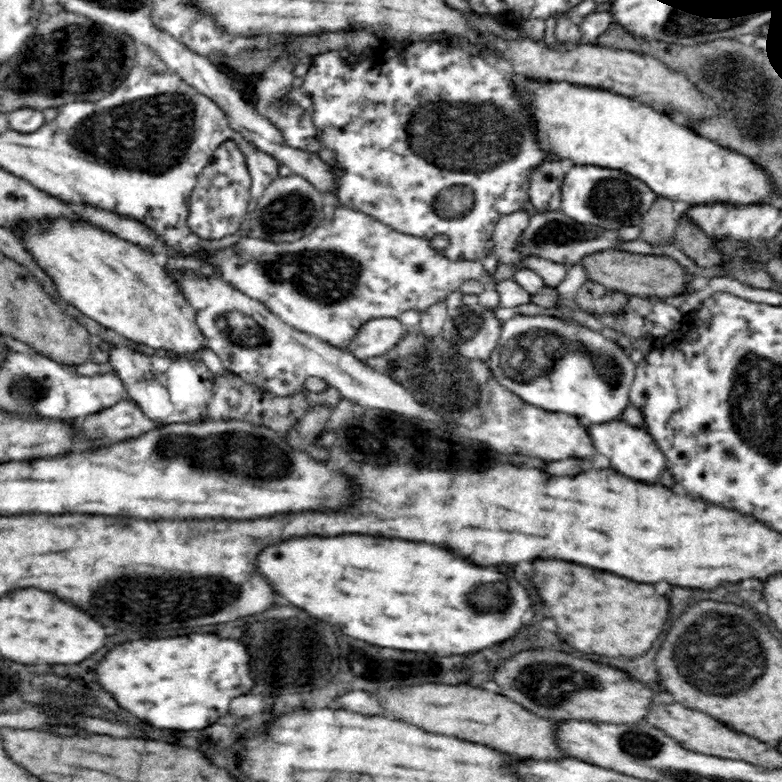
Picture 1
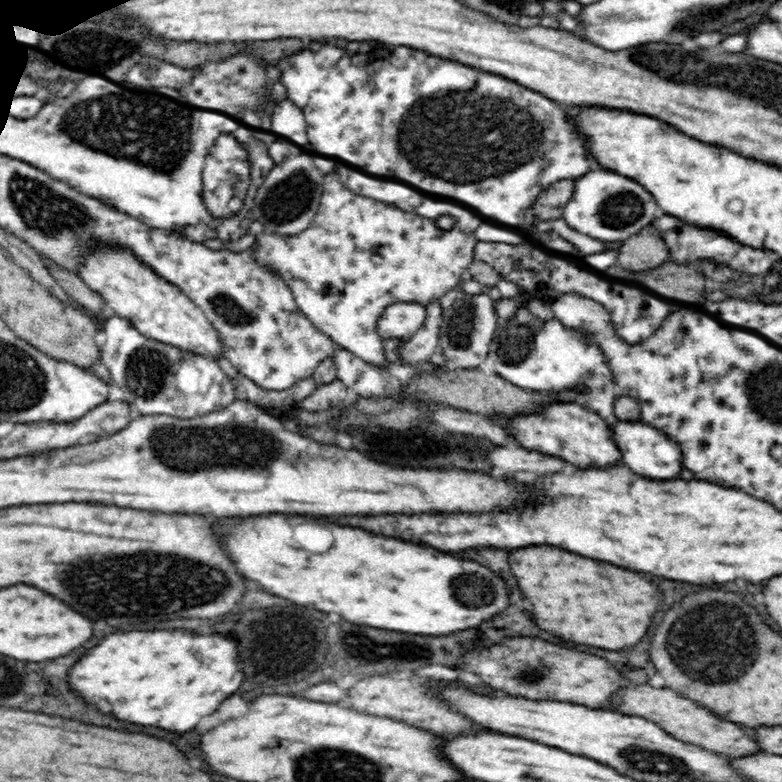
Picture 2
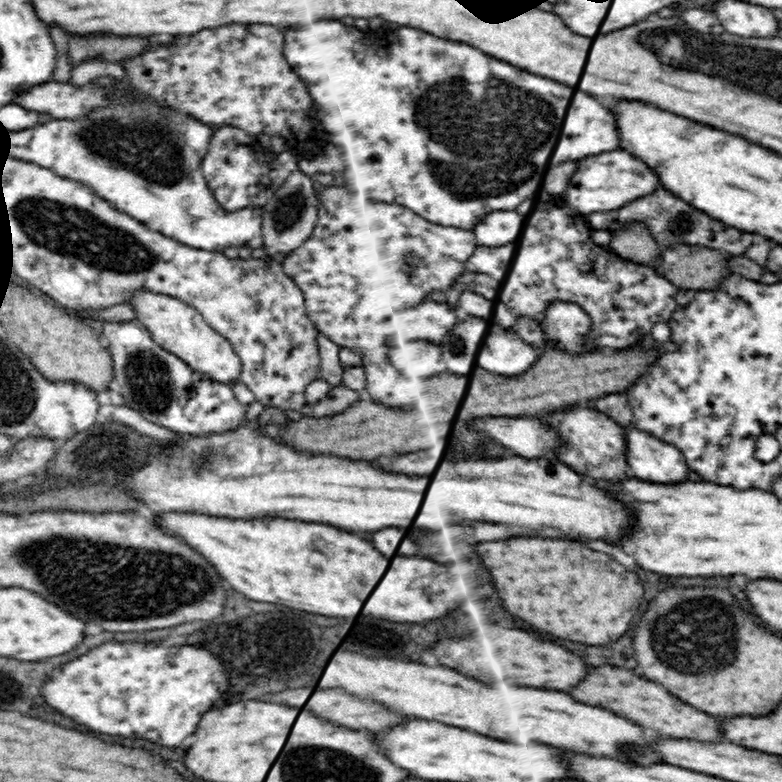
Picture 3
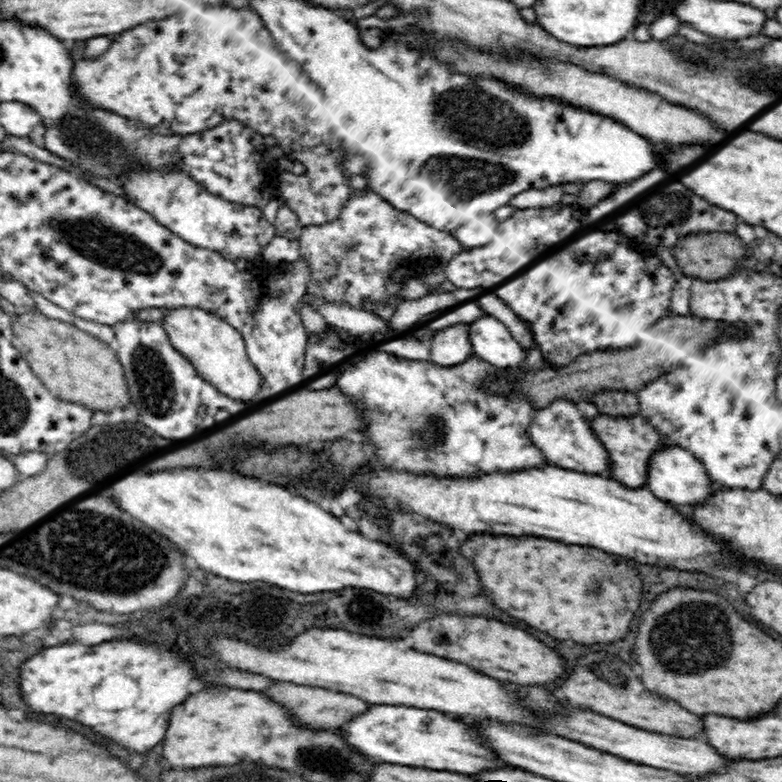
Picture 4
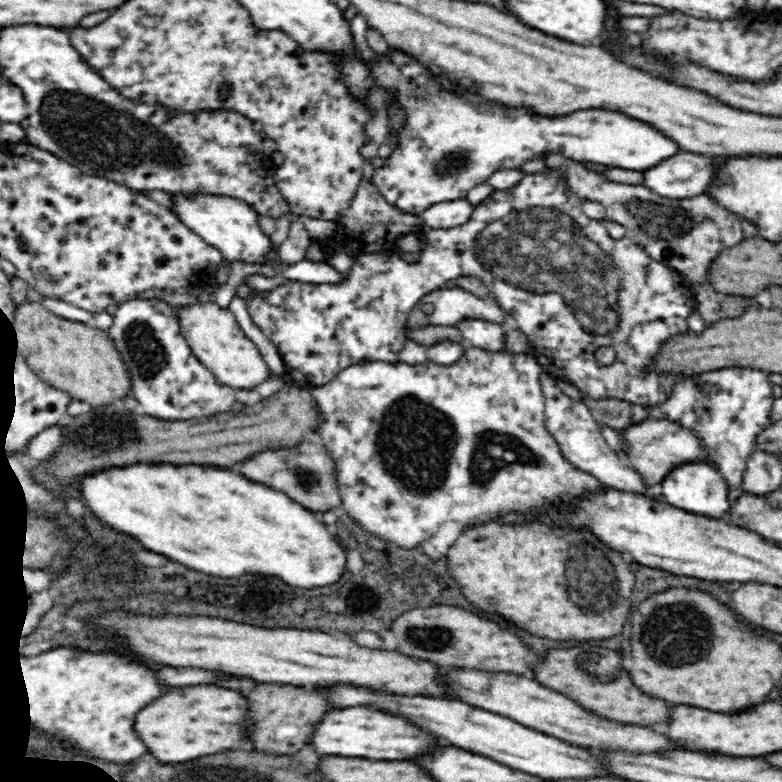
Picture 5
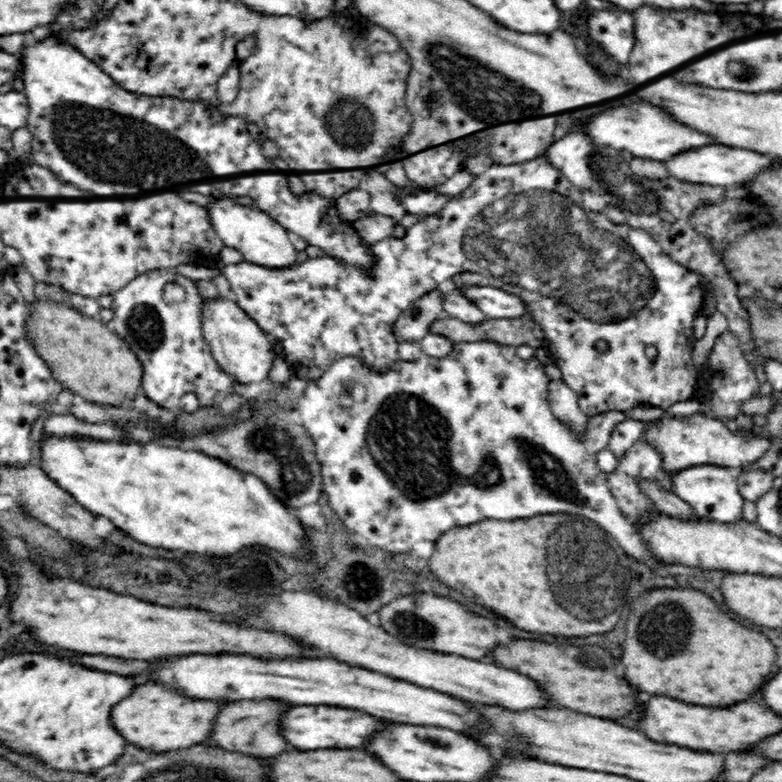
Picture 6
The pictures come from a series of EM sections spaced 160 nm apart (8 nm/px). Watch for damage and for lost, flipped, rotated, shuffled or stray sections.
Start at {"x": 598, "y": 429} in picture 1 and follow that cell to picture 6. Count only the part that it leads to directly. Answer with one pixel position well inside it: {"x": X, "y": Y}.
{"x": 712, "y": 492}

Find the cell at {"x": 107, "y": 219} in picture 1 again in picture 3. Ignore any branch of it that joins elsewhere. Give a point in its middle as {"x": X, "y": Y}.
{"x": 368, "y": 271}

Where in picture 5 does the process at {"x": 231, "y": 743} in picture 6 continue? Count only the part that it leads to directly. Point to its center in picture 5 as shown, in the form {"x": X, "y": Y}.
{"x": 284, "y": 717}

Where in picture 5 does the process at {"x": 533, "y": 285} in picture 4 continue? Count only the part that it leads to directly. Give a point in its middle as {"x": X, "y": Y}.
{"x": 572, "y": 288}

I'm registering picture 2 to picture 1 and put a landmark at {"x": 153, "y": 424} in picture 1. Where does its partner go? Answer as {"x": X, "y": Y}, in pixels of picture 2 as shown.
{"x": 155, "y": 420}

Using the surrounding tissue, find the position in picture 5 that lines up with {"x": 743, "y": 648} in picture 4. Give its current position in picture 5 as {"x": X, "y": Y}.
{"x": 740, "y": 647}

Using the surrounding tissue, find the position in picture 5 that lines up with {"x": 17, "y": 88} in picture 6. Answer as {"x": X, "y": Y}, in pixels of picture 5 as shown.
{"x": 15, "y": 78}

